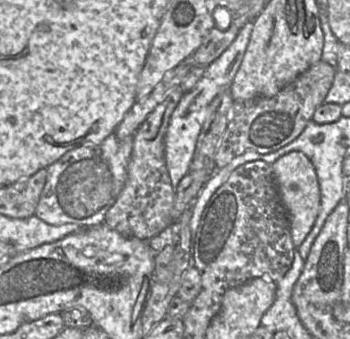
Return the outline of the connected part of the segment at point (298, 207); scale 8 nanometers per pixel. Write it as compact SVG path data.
M300 151L286 153L271 164L283 206L288 214L294 246L299 247L312 230L320 210L320 187L314 165Z

